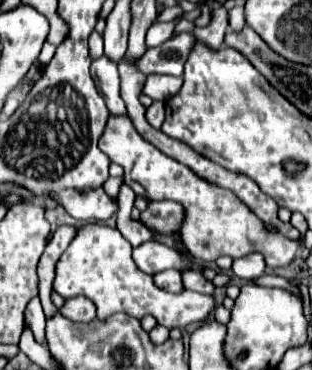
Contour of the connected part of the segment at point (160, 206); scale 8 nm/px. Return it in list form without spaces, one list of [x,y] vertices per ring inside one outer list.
[[[153,201],[141,213],[141,223],[163,235],[179,231],[181,221],[183,221],[183,207],[173,201]]]

